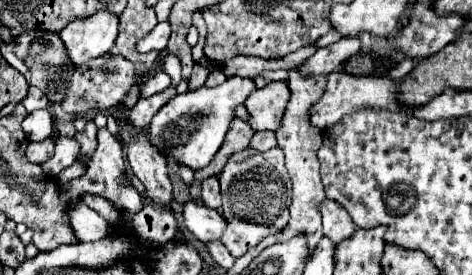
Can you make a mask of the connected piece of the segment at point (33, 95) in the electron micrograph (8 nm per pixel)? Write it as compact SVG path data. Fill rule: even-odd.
M30 86L28 90L28 96L22 100L26 112L34 112L34 110L40 110L40 108L48 108L48 98L44 96L44 92L36 86Z

